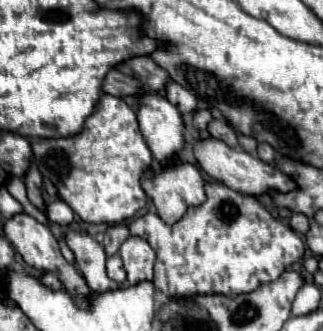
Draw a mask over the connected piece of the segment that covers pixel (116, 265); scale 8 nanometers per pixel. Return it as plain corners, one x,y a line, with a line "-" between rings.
116,253
116,255
110,255
110,257
106,259
106,269
108,269
108,277
110,277
110,279
114,279
114,281
120,283
120,285
126,283
126,271
124,271
124,267
122,267
122,259
120,259
118,253

